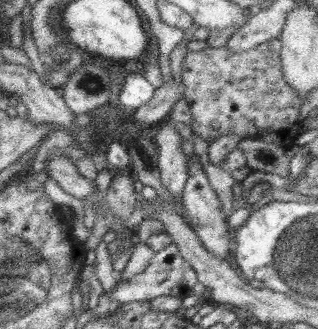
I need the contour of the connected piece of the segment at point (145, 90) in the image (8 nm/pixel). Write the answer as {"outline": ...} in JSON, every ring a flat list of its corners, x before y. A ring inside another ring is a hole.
{"outline":[[128,66,128,76,120,91,121,107,135,111,154,97,155,87,134,67]]}

